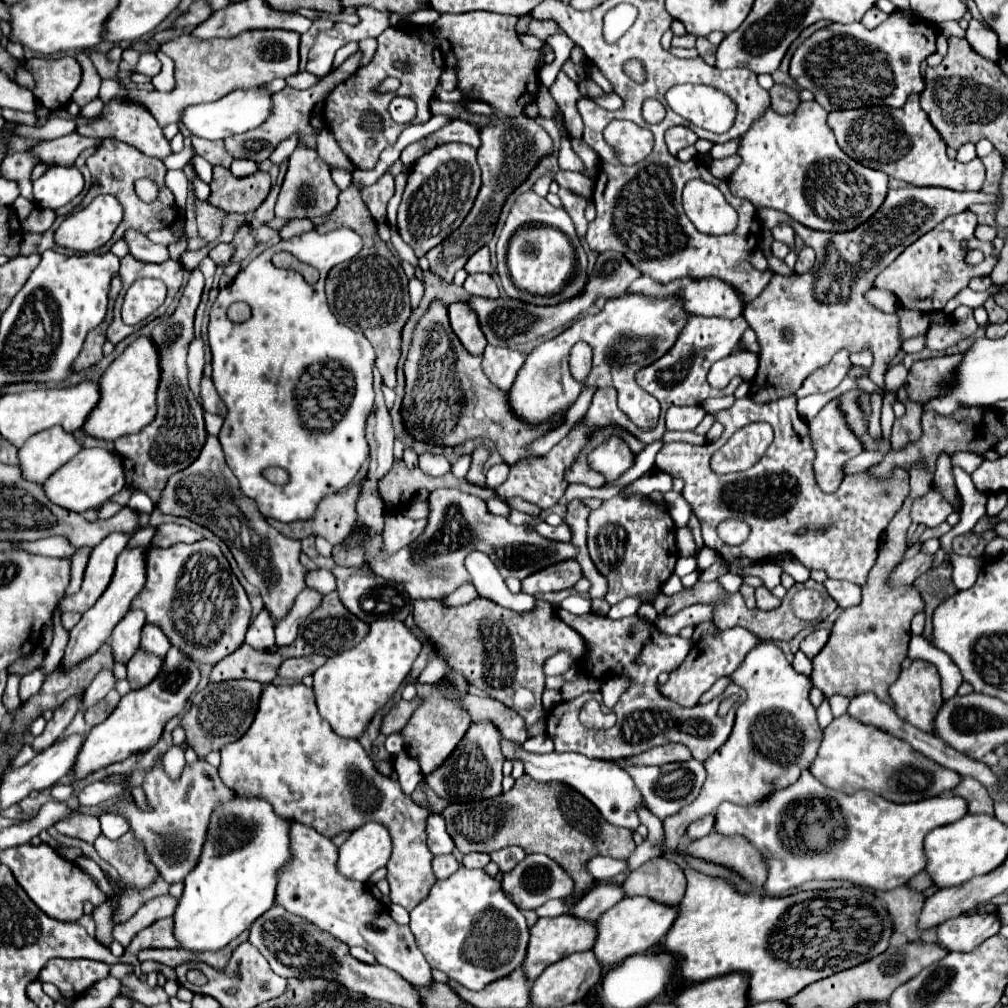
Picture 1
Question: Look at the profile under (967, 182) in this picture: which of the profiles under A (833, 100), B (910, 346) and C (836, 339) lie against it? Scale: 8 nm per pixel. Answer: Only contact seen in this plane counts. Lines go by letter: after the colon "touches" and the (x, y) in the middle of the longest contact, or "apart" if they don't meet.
A: touches (876, 105)
B: apart
C: touches (944, 187)

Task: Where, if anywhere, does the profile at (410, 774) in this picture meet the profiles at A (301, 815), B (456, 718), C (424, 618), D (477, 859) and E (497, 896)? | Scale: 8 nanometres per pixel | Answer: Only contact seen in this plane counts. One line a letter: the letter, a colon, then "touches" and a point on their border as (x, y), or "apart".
A: touches (402, 789)
B: touches (416, 760)
C: apart
D: apart
E: apart

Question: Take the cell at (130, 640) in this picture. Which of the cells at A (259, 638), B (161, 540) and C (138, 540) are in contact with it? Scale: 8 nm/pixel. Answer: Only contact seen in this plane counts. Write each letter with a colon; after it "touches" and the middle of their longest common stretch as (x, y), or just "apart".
A: apart
B: apart
C: apart

